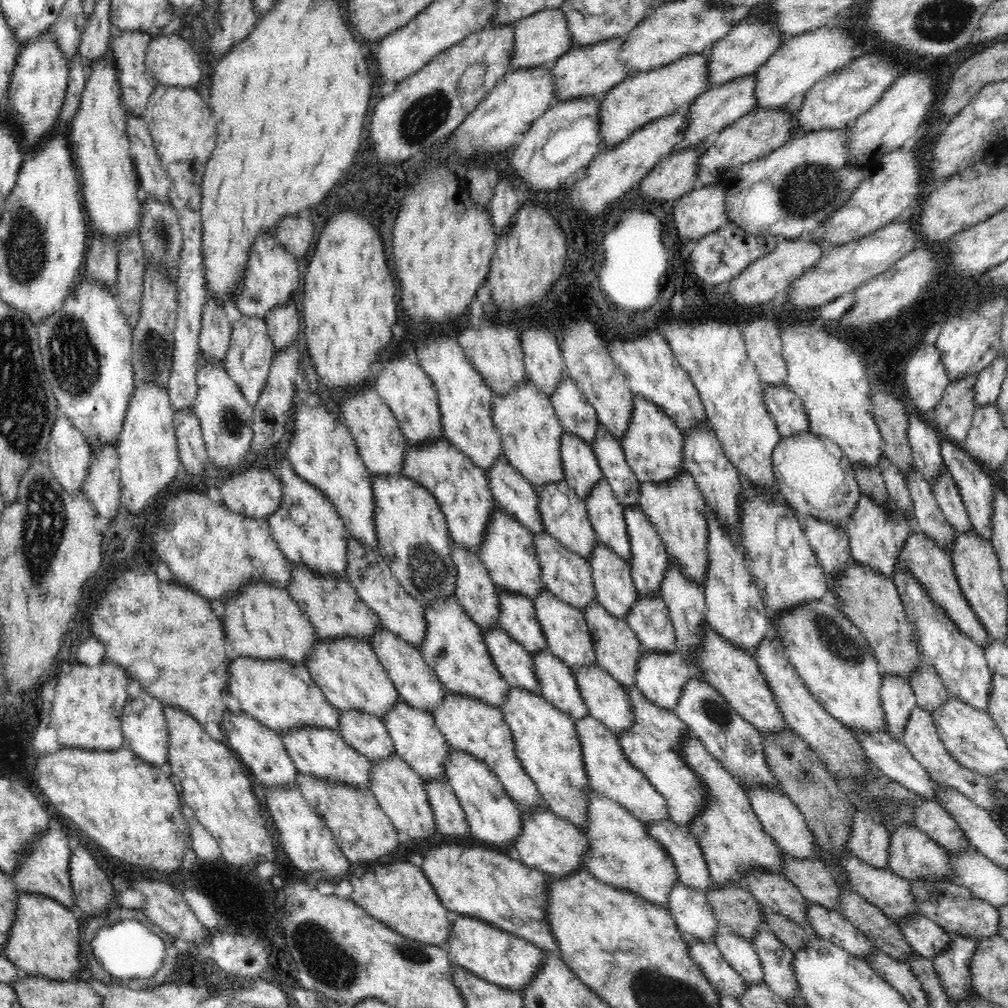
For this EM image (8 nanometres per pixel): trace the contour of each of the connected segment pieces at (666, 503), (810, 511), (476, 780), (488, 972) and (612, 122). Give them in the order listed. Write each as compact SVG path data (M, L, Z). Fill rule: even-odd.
M684 468L684 472L674 480L666 480L662 484L642 482L638 492L638 504L658 531L666 552L677 562L684 576L692 578L703 588L708 564L710 564L706 522L706 512L709 508L695 478Z
M810 432L782 437L772 453L772 466L780 493L795 509L801 523L814 518L846 527L850 522L856 502L860 502L860 482L856 481L852 464L846 460L840 446Z
M453 747L450 750L450 758L448 758L448 762L444 762L444 771L446 771L446 781L452 785L461 808L466 814L467 822L470 823L470 834L472 838L476 838L479 843L484 842L486 846L492 844L492 846L504 848L504 851L509 846L512 846L515 839L520 837L523 819L521 818L521 808L513 801L513 798L506 793L500 779L492 773L484 762L480 762L471 754L456 750Z
M452 915L452 922L450 938L445 947L450 962L473 972L482 980L517 992L534 980L534 976L546 960L546 952L541 948L474 917Z
M709 51L682 56L680 60L672 62L660 70L630 74L612 90L609 90L599 104L602 149L614 148L622 140L630 138L632 132L636 132L656 118L690 108L695 98L709 89L707 67L709 56Z

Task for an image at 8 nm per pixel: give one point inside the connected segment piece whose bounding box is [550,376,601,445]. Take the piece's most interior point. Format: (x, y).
(578, 417)

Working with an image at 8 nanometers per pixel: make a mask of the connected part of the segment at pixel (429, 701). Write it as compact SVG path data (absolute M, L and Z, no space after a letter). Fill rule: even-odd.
M385 627L380 632L376 632L368 642L370 642L370 646L374 649L376 655L378 655L380 664L388 671L390 679L394 681L400 699L406 701L410 706L428 713L434 712L444 702L445 686L438 679L438 675L434 670L424 661L420 649L408 644Z

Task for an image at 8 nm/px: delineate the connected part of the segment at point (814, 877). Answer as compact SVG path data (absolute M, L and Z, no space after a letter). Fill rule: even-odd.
M783 852L782 863L782 873L799 888L807 901L840 912L839 883L822 860L798 860Z

